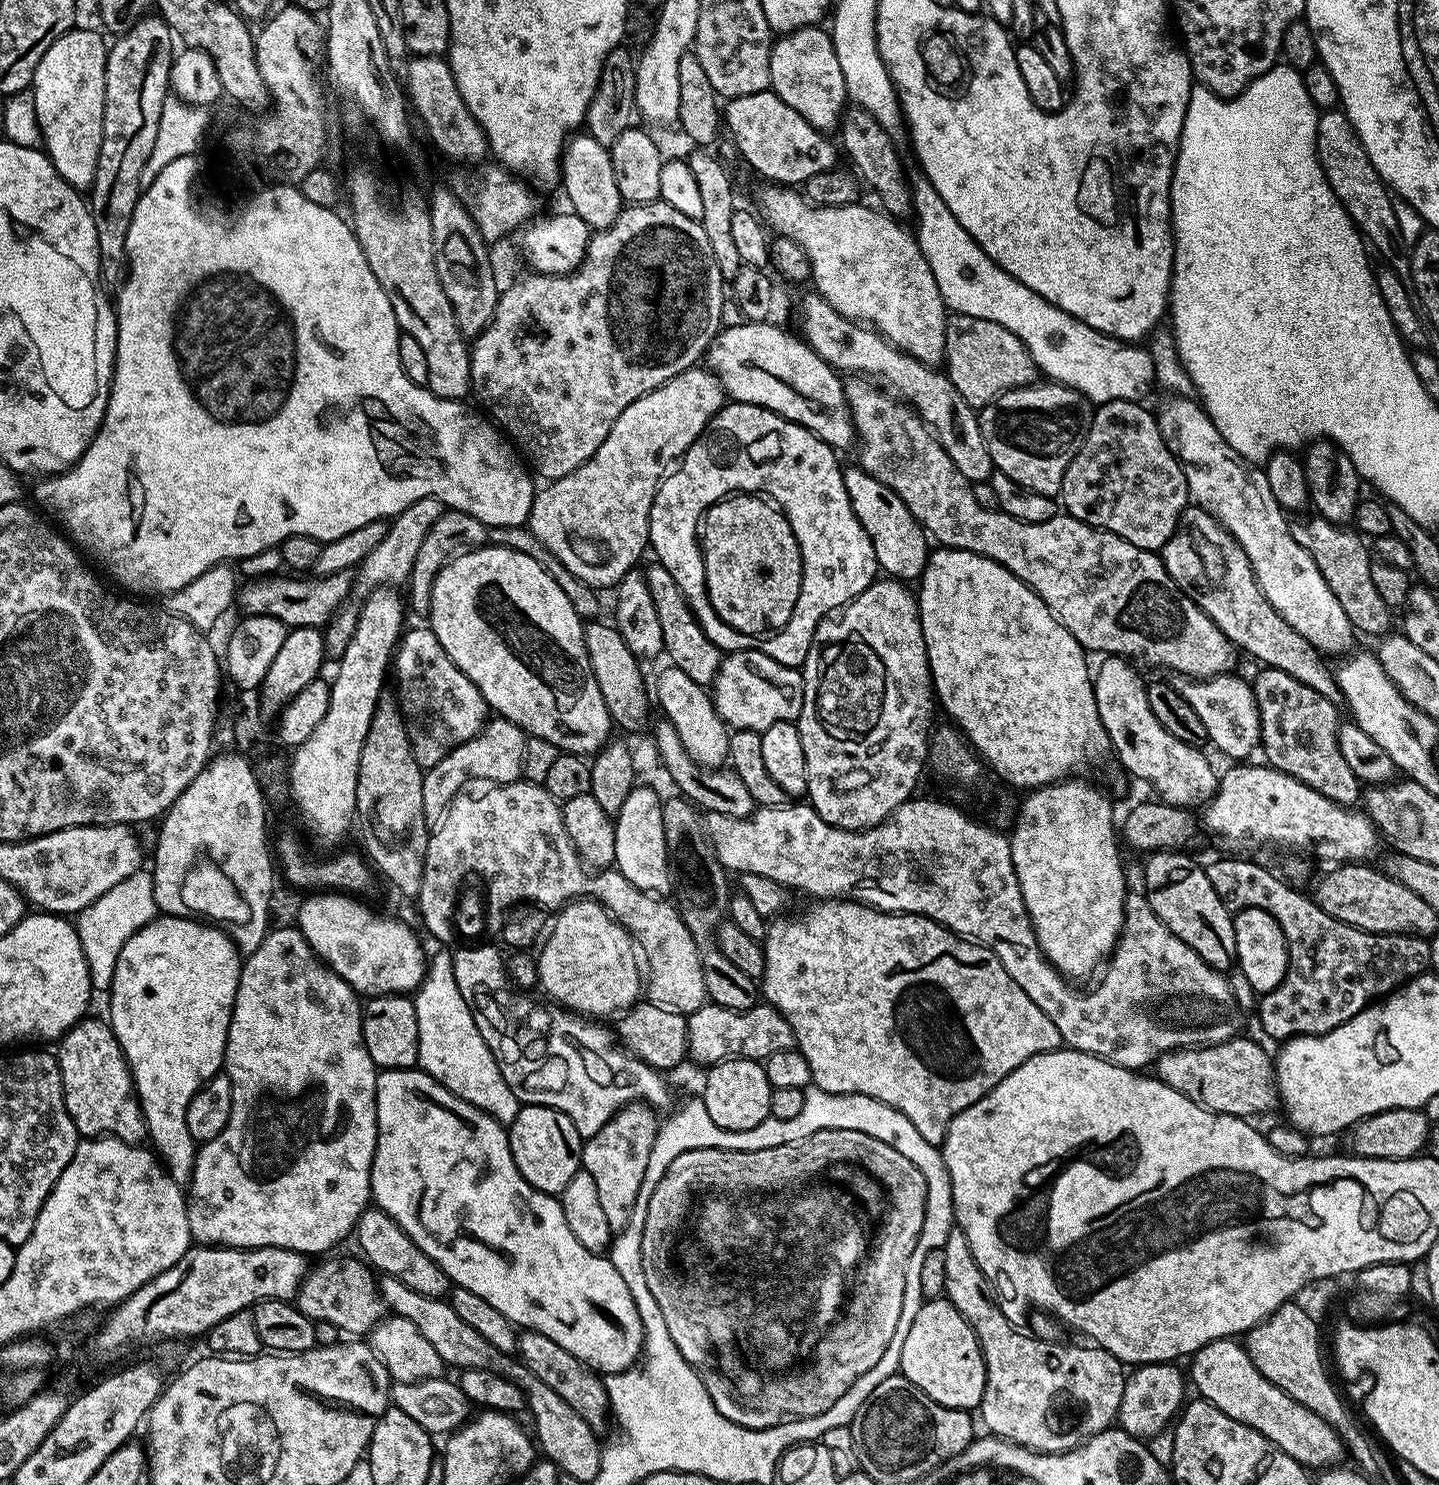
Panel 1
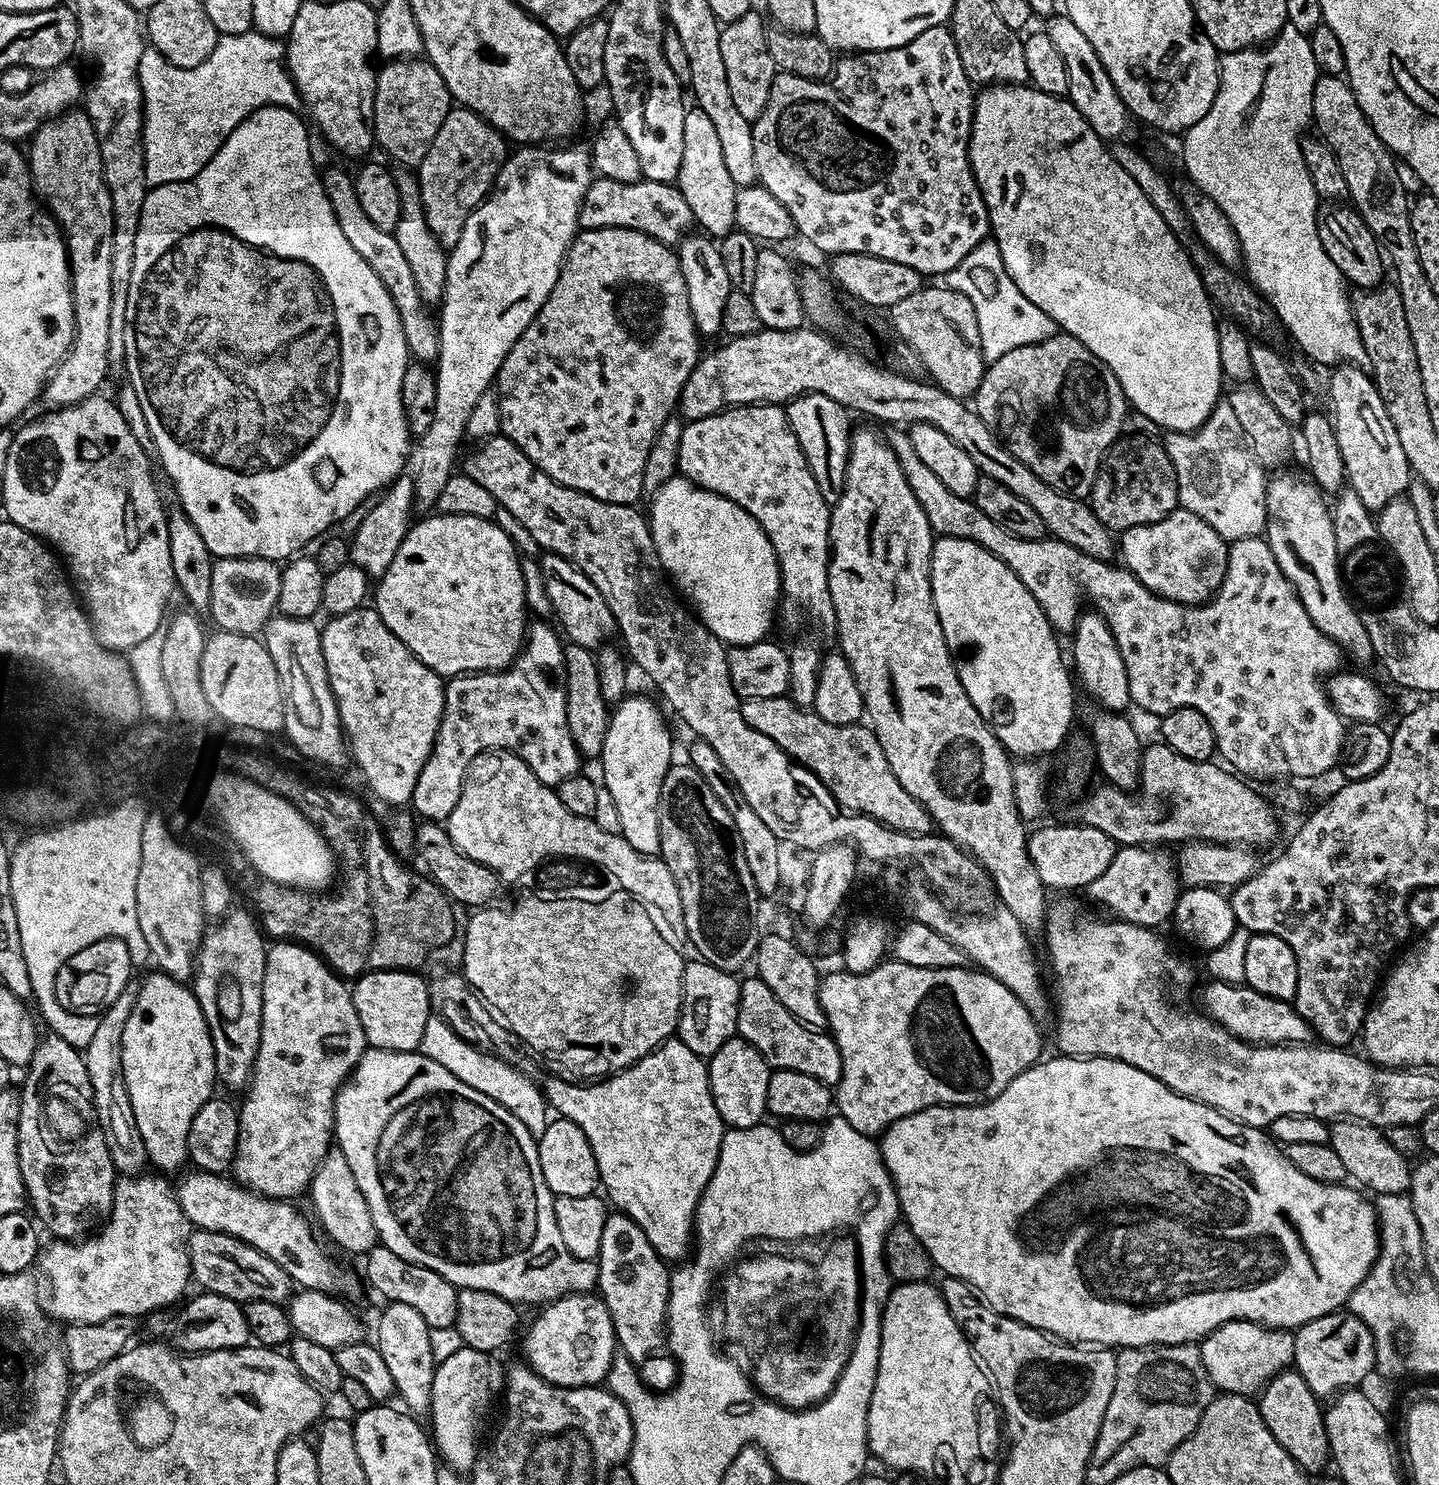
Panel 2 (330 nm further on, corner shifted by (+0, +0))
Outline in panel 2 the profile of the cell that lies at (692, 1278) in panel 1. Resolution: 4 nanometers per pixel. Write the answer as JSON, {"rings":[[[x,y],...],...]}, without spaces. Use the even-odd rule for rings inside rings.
{"rings":[[[855,1239],[834,1241],[828,1253],[814,1266],[804,1260],[788,1258],[776,1265],[759,1264],[756,1260],[739,1264],[729,1267],[719,1277],[718,1292],[720,1288],[724,1332],[744,1351],[752,1383],[762,1395],[786,1408],[799,1410],[819,1404],[838,1382],[860,1326],[860,1259]]]}

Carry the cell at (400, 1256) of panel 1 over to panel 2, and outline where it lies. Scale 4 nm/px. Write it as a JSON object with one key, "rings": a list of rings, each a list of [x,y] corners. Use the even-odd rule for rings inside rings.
{"rings":[[[338,1146],[329,1148],[320,1159],[316,1173],[312,1175],[310,1197],[312,1208],[324,1227],[324,1232],[340,1248],[348,1252],[367,1254],[377,1247],[378,1237],[374,1218],[370,1218],[370,1206],[366,1206],[366,1198],[362,1198],[362,1190],[358,1190],[358,1182],[354,1182],[354,1170],[350,1170],[350,1162],[346,1162],[346,1154]]]}

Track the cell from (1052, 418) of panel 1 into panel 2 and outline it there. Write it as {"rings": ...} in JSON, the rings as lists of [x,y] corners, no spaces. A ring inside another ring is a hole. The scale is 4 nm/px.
{"rings":[[[1057,334],[1030,346],[1018,346],[1010,354],[991,361],[974,397],[976,413],[986,422],[1018,462],[1026,462],[1042,482],[1067,496],[1091,497],[1100,463],[1120,439],[1125,427],[1124,391],[1105,364],[1078,338]]]}

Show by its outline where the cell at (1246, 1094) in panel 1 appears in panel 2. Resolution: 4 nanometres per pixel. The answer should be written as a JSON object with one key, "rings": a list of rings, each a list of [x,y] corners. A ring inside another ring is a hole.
{"rings":[[[1341,1118],[1331,1125],[1330,1143],[1342,1166],[1346,1166],[1349,1177],[1353,1181],[1356,1179],[1361,1189],[1372,1194],[1407,1193],[1411,1189],[1413,1165],[1409,1157],[1398,1154],[1398,1150],[1390,1146],[1387,1135],[1373,1124]]]}

